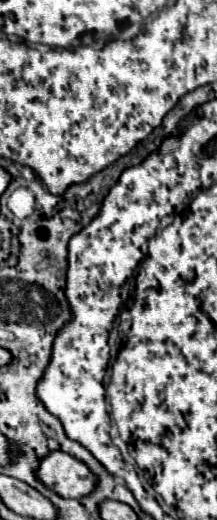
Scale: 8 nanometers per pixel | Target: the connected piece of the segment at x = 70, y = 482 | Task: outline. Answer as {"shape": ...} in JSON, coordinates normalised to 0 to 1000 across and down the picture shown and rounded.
{"shape":[[[240,869],[184,881],[166,919],[286,958],[378,958],[442,935],[442,915],[406,896],[295,869]]]}

